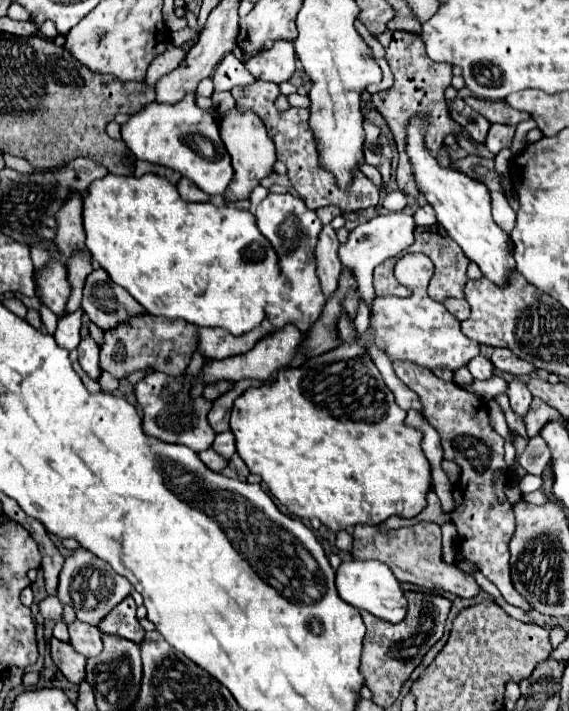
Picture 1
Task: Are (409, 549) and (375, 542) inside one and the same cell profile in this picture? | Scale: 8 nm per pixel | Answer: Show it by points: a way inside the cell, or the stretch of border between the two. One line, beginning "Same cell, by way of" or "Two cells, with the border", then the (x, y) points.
Same cell, by way of (391, 550)

